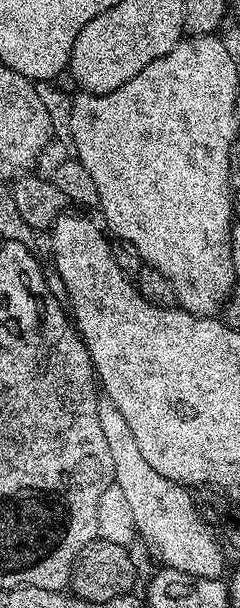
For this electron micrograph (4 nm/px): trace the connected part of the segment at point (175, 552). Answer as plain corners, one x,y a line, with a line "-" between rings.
100,399
97,418
101,421
101,431
105,434
105,442
109,446
109,455
113,457
113,470
115,471
113,483
121,486
125,498
129,501
138,539
140,541
143,539
163,559
162,563
166,567
173,570
185,570
185,574
193,574
201,578
216,579
215,556
217,560
217,545
215,535
212,534
207,523
203,521
201,508
195,505
194,498
187,493
190,491
184,485
165,478
165,474
157,474
157,470
153,470
153,466
149,466
149,462
145,462
144,456
141,455
141,449
137,446
137,438
133,438
133,430
129,426
129,422
125,422
121,410
117,410
117,406
113,406
111,400

